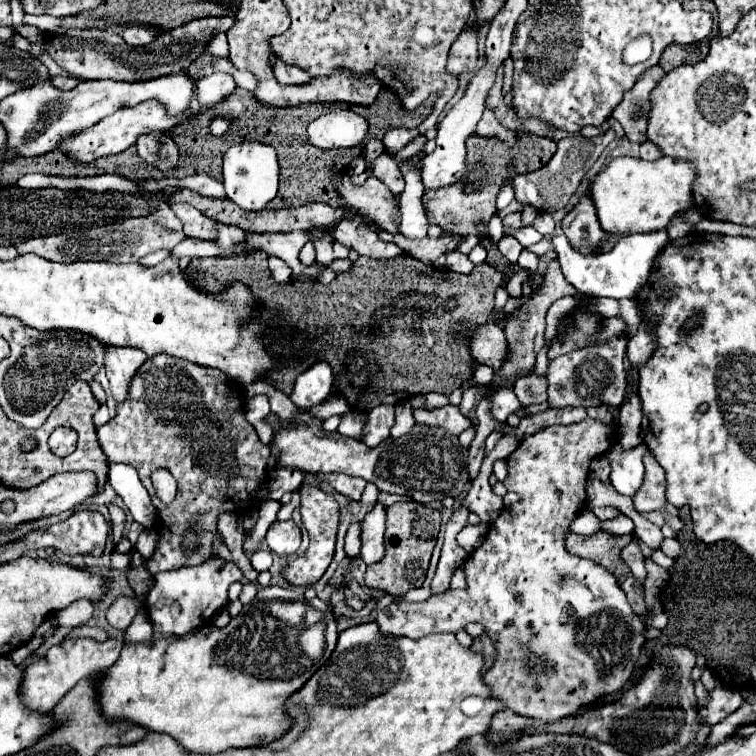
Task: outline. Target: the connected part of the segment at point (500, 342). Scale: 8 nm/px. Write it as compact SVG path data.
M485 323L483 327L477 327L473 331L473 335L469 337L469 347L471 347L471 355L483 363L489 365L493 369L501 367L507 361L507 339L503 329L497 323Z

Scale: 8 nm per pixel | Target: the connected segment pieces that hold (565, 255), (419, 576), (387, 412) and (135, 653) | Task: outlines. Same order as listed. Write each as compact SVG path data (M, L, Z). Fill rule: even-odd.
M667 227L653 233L643 235L627 235L615 243L615 247L607 253L589 253L583 255L571 247L567 237L561 233L553 239L555 251L559 253L559 265L563 271L563 277L567 283L571 283L577 291L597 297L613 297L613 299L635 299L635 291L643 287L643 281L647 279L647 271L651 271L651 263L655 261L655 255L669 243Z
M415 501L391 505L387 509L387 529L385 529L387 551L379 563L367 567L365 585L369 589L383 589L395 597L405 595L409 589L421 587L427 575L427 567L429 567L435 541L437 541L439 525L441 525L441 515L435 509L429 509Z
M379 405L375 409L369 411L367 415L367 423L363 427L363 435L359 437L361 443L365 443L367 447L377 447L383 439L389 437L389 429L393 425L393 415L395 407L393 405Z
M261 587L251 603L243 607L243 611L231 619L231 623L223 629L215 627L199 627L183 637L163 637L151 643L133 643L125 645L121 657L115 665L107 669L107 675L99 679L99 703L103 703L103 715L111 715L111 719L135 719L135 723L143 723L149 731L167 733L175 741L183 743L183 747L191 751L203 753L221 753L227 749L241 747L261 747L271 741L283 737L291 727L293 719L285 709L287 697L297 693L311 675L331 657L337 645L337 623L335 615L327 607L325 601L313 599L309 601L311 615L317 615L325 623L325 651L319 661L311 661L303 647L299 645L301 629L289 627L277 615L273 615L269 603L295 603L305 601L303 593L281 587Z

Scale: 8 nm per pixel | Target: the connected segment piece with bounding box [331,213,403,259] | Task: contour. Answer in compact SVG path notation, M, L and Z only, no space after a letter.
M357 213L355 217L343 219L331 231L331 235L341 241L345 247L355 249L359 256L375 257L375 259L395 259L401 257L403 251L395 243L385 243L377 237L373 223L365 215Z

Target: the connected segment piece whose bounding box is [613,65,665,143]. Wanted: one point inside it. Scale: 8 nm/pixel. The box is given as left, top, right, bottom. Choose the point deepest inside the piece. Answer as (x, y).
(633, 112)

